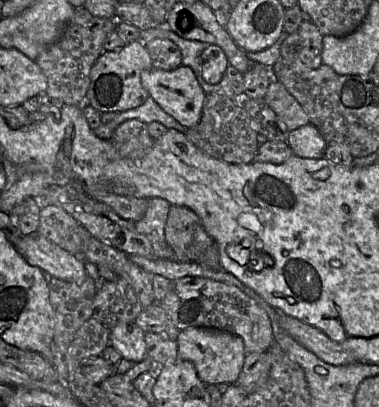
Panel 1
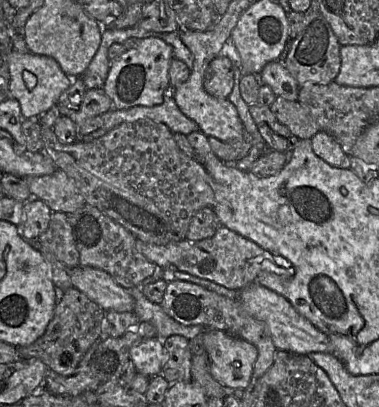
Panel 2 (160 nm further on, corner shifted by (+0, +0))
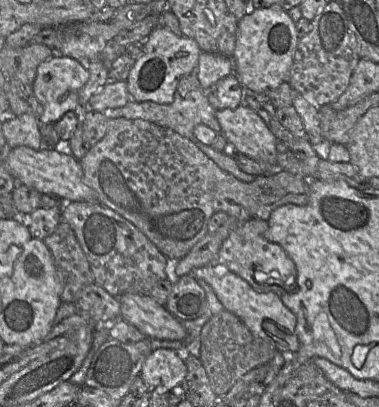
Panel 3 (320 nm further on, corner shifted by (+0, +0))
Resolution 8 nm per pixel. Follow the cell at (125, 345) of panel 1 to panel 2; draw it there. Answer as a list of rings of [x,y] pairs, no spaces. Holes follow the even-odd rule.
[[[156,336],[132,346],[130,360],[140,374],[149,378],[161,374],[166,361],[166,350],[162,339]]]

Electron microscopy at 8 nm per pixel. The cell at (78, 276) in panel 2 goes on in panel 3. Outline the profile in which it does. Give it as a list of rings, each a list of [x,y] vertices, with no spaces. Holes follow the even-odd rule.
[[[124,294],[119,297],[120,319],[134,325],[149,339],[183,341],[187,330],[181,320],[149,295]]]

